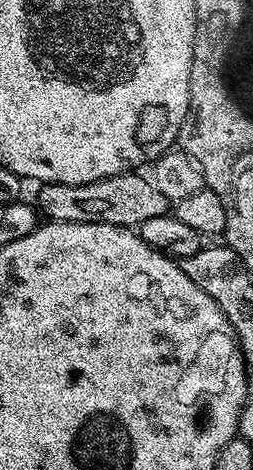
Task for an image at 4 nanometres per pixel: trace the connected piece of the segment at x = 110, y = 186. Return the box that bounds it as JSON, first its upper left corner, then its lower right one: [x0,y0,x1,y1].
[36,171,172,229]

